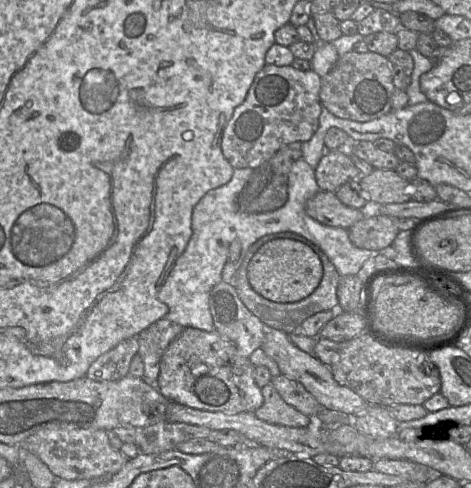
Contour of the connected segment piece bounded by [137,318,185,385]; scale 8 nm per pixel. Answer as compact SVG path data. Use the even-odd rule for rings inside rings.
M163 318L151 324L137 336L139 341L138 354L144 362L143 379L148 384L156 384L164 351L184 328L168 318Z

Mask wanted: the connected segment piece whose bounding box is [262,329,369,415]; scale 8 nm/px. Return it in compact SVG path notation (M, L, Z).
M267 329L262 348L277 363L281 374L301 383L321 404L322 408L340 411L347 415L356 415L363 413L369 406L358 394L340 385L334 379L329 366L323 364L314 354L308 354L298 348L287 333L277 329Z

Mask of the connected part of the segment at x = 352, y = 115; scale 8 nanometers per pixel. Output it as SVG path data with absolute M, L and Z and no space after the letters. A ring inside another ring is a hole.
M350 51L340 56L333 69L322 78L319 96L322 106L335 116L367 122L392 110L395 89L388 57L370 51Z

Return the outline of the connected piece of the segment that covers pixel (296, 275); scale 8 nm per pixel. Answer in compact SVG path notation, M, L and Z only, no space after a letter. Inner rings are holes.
M275 238L265 242L248 265L248 279L256 292L276 302L295 302L310 295L323 276L319 256L308 245L290 238Z

